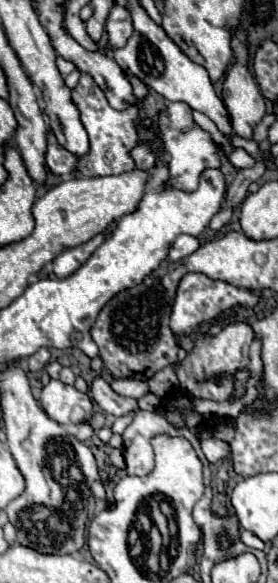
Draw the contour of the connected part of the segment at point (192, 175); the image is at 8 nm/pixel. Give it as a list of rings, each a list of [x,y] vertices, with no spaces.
[[[184,101],[168,103],[168,107],[164,111],[160,111],[156,127],[158,127],[156,141],[138,143],[130,151],[130,157],[134,159],[136,169],[152,173],[154,167],[156,167],[156,161],[158,161],[158,155],[166,153],[166,155],[170,155],[166,185],[174,187],[174,189],[180,189],[180,191],[186,191],[186,193],[192,193],[192,191],[198,189],[200,175],[206,169],[220,169],[220,163],[222,163],[220,149],[214,143],[212,135],[196,125],[196,121],[192,119],[192,109],[188,107],[188,103],[184,103]]]

